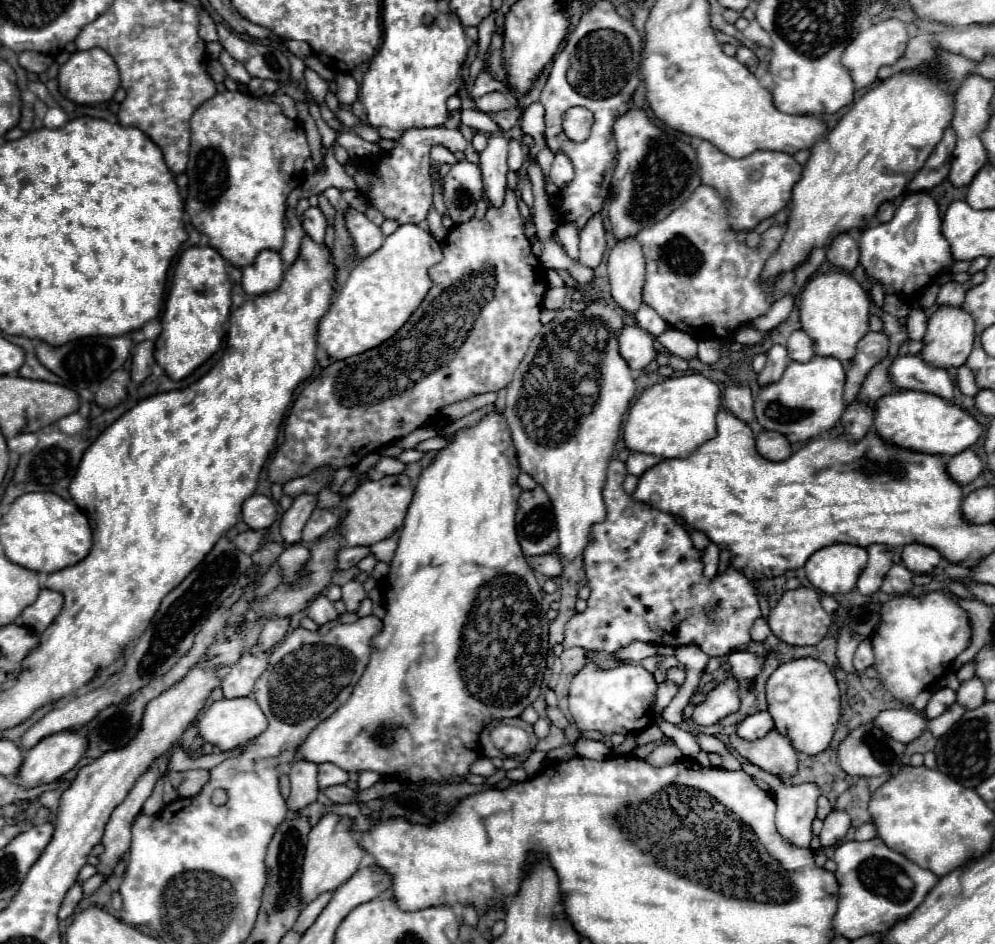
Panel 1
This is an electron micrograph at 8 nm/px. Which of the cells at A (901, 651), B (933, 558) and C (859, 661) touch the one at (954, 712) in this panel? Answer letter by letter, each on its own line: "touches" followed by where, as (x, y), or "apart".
A: apart
B: apart
C: apart

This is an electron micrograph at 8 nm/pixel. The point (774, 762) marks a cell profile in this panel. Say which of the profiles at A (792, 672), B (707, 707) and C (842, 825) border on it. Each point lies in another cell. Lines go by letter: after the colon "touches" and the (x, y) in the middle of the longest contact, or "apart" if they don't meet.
A: touches (789, 740)
B: apart
C: apart

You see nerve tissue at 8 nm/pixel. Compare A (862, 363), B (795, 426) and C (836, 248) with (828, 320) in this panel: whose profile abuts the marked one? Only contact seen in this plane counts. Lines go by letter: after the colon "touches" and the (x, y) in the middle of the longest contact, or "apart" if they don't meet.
A: touches (857, 344)
B: touches (830, 357)
C: touches (841, 270)

